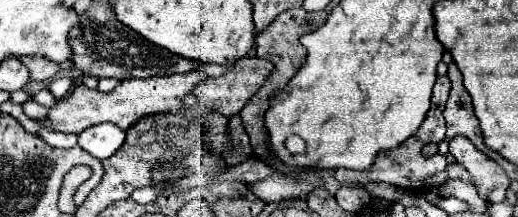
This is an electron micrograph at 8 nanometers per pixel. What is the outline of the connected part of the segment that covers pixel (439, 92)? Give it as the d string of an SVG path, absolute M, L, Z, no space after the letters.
M439 76L437 82L435 82L435 88L433 88L433 104L431 104L431 110L427 112L427 120L423 124L423 132L411 136L409 140L405 140L401 146L393 148L393 150L383 150L379 152L375 164L371 166L371 170L367 172L355 172L355 170L337 170L335 172L335 178L341 182L341 184L369 184L369 182L385 182L385 184L393 184L405 192L411 192L411 194L421 194L427 186L427 178L433 176L435 172L441 172L445 170L447 166L447 160L445 156L431 156L431 158L423 158L421 156L421 148L429 142L441 142L445 138L445 120L443 120L443 106L447 102L447 96L449 96L449 90L451 90L451 84L449 84L449 78L447 76Z

